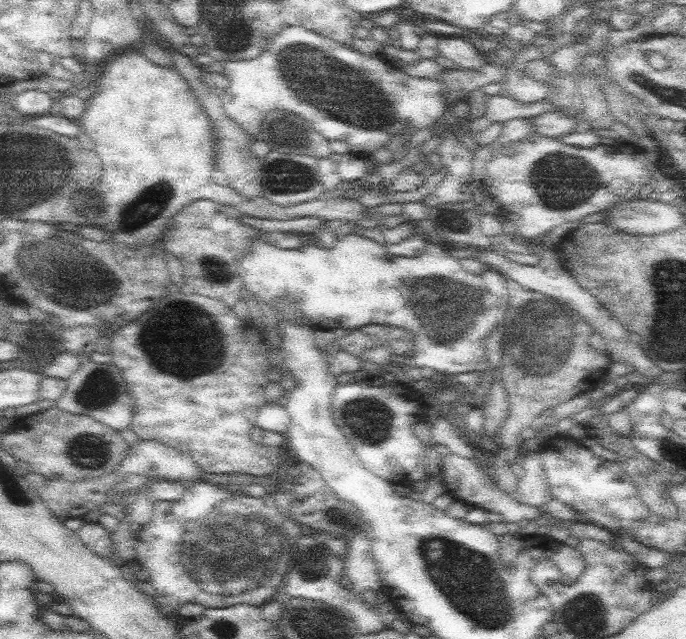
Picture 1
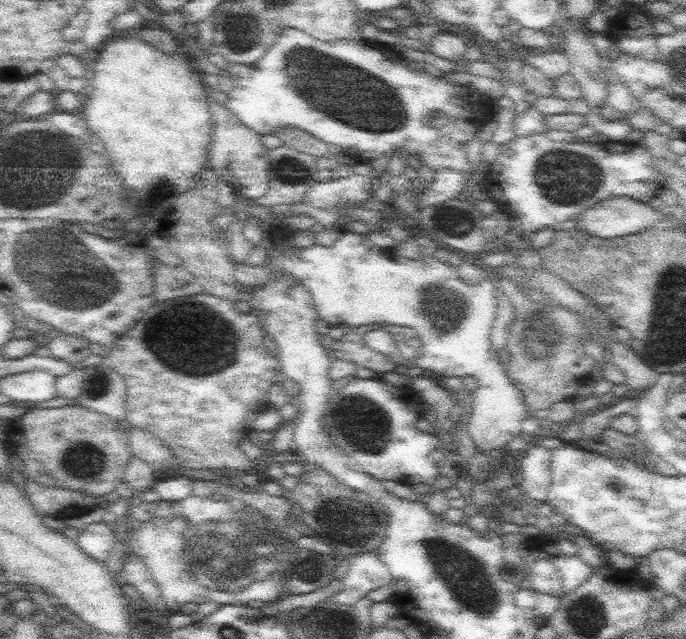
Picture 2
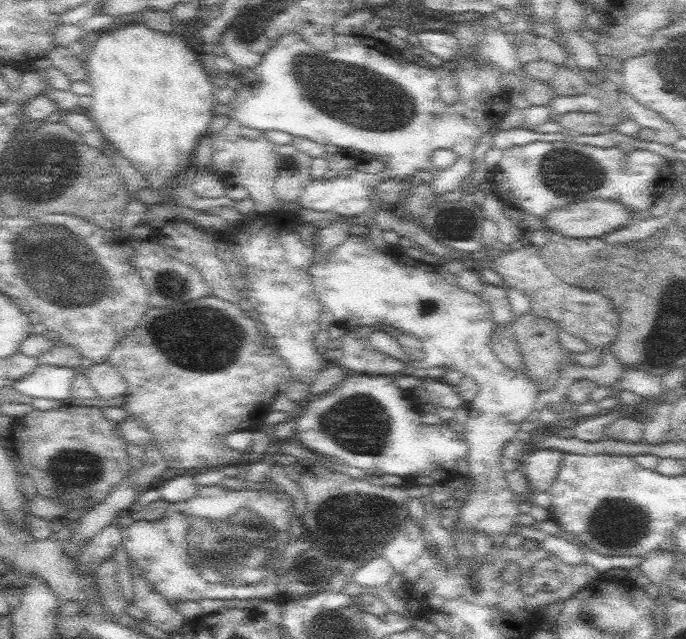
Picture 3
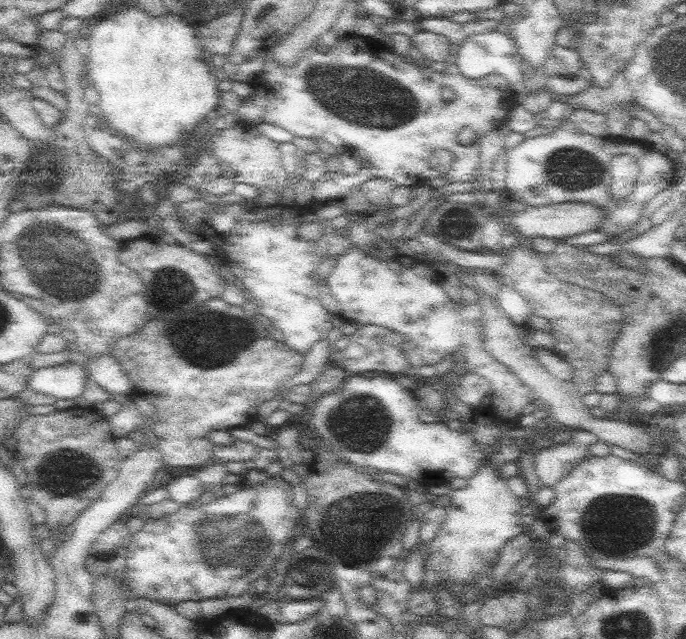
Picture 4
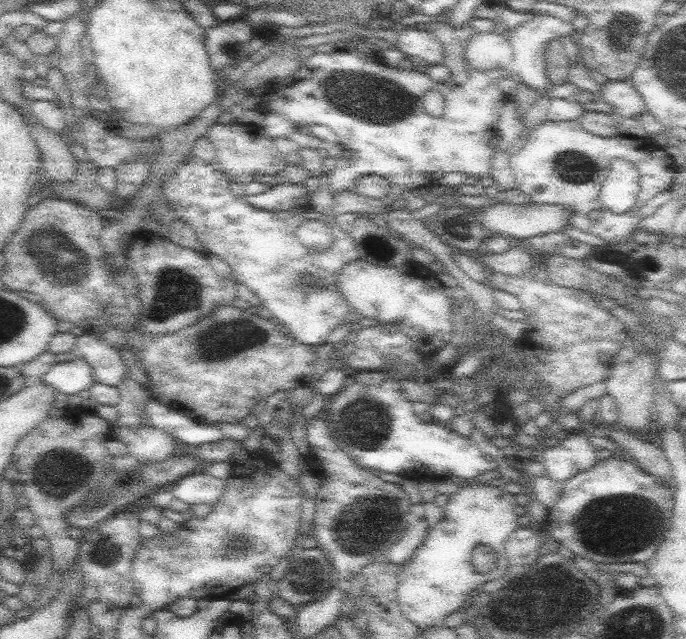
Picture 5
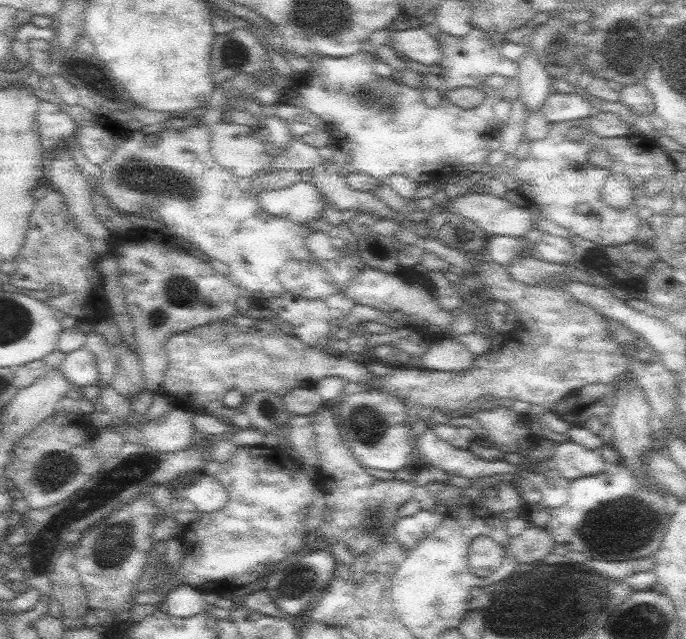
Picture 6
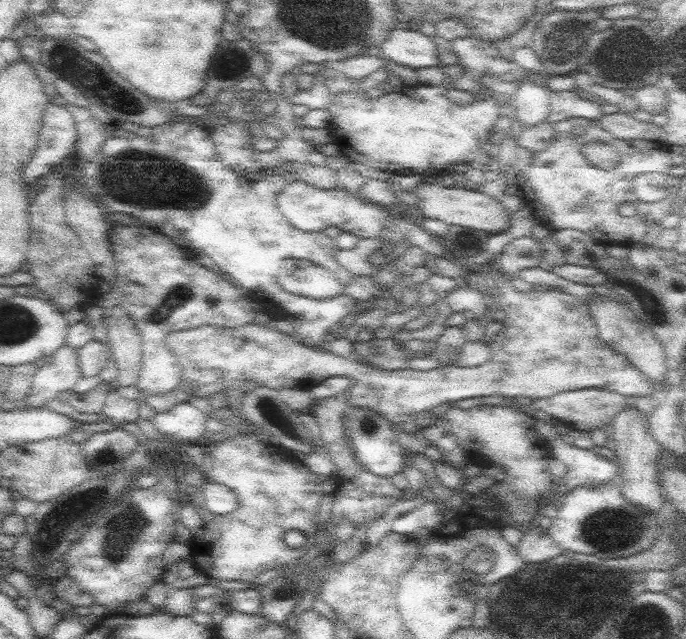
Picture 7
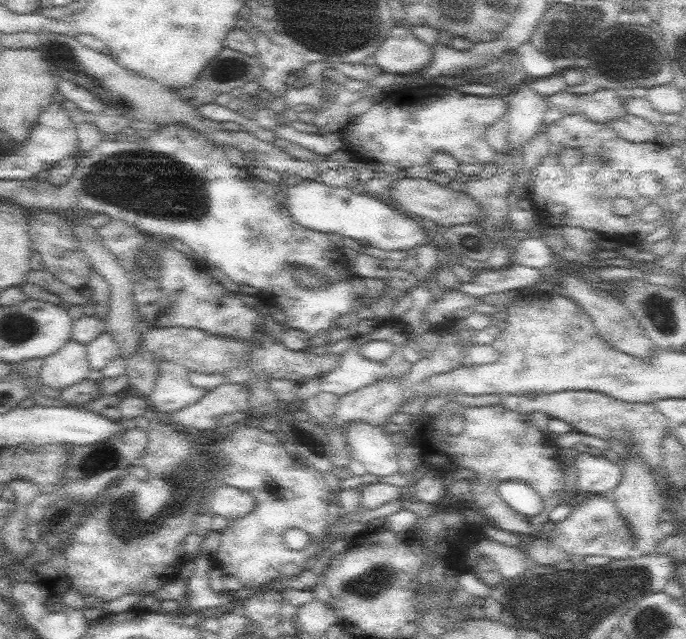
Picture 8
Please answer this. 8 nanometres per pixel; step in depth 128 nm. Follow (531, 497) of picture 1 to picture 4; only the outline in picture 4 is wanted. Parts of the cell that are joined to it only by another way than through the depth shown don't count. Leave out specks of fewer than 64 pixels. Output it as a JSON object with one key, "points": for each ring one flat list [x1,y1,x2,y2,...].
{"points":[[576,429,569,442,554,444,552,448,541,449,536,453,536,474,544,485,555,487,584,457,590,455,590,445,598,441,594,432]]}

